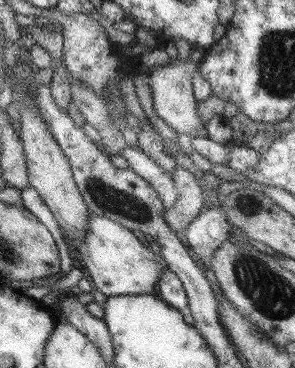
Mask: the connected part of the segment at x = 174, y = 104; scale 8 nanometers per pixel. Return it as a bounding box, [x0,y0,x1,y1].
[148,59,205,138]

